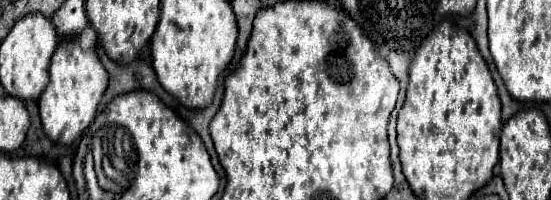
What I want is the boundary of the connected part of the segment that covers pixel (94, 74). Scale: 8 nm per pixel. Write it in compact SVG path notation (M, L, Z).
M66 39L58 45L50 63L50 81L38 99L42 127L54 143L72 145L94 121L98 103L108 87L108 71L94 49L80 49L78 39Z

